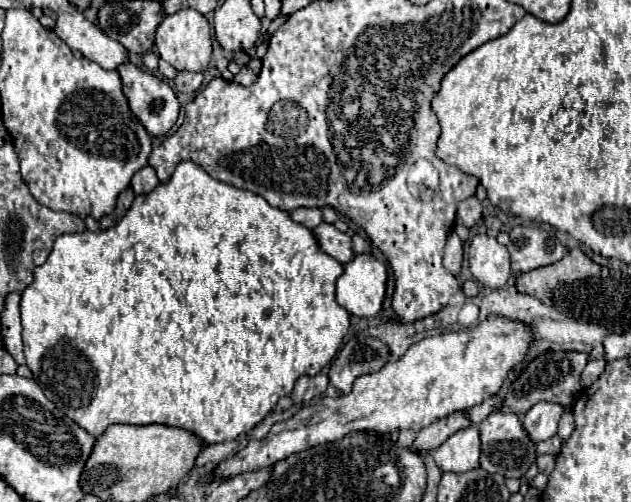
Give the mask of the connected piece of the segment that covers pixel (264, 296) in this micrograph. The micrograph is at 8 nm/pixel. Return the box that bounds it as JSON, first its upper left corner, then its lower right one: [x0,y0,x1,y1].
[20,161,350,445]

